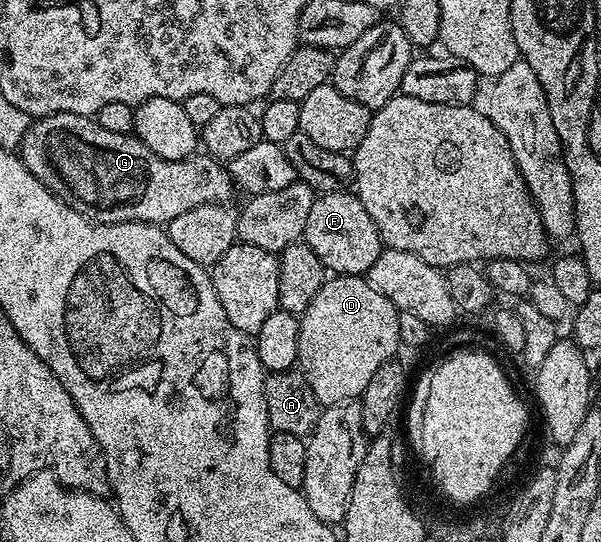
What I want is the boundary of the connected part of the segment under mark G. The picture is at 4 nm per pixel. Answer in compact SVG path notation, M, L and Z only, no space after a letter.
M56 113L50 117L36 118L23 135L19 146L21 162L63 203L70 205L98 225L142 221L152 225L168 226L171 219L191 211L195 207L228 202L235 193L235 182L228 168L215 157L194 155L182 161L168 161L151 151L135 135L119 135L99 127L93 117L74 113Z

